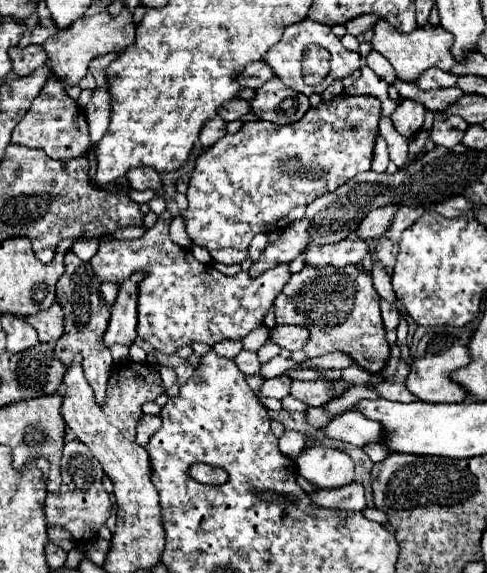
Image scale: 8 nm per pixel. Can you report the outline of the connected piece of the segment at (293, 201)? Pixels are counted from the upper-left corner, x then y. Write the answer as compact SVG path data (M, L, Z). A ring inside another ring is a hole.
M340 95L340 97L334 97L330 103L320 103L318 107L308 109L308 113L304 115L304 119L298 121L298 123L292 123L292 125L286 125L286 127L278 127L278 125L274 125L274 123L252 121L252 123L242 125L242 129L240 129L236 135L226 135L226 137L222 137L216 145L212 145L212 147L206 149L202 155L198 155L198 159L196 159L198 167L194 167L194 171L192 171L192 175L190 175L190 185L188 185L188 193L186 193L188 209L186 209L186 211L180 211L180 217L184 219L188 237L192 239L194 245L206 247L208 253L212 255L212 259L218 261L218 263L224 263L224 265L242 263L242 261L248 257L248 245L250 245L250 241L252 241L252 237L254 237L256 233L260 233L260 231L280 231L280 229L288 227L294 219L302 219L306 207L308 207L314 199L318 199L318 197L324 195L324 193L336 191L340 185L344 185L346 181L350 181L350 179L356 177L358 173L370 169L372 155L374 155L374 141L376 141L376 137L378 137L378 121L380 121L380 116L381 103L376 97L372 97L372 95Z

